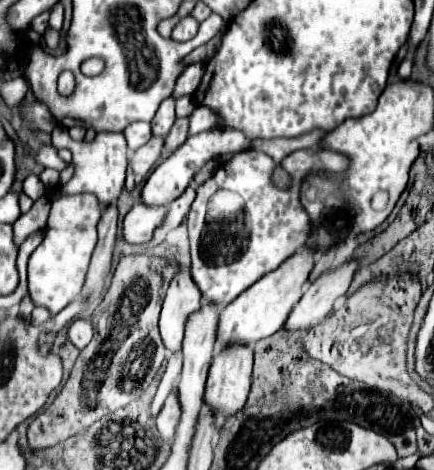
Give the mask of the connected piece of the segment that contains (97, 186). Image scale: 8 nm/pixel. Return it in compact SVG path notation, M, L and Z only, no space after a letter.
M56 126L52 130L52 144L58 148L68 148L74 156L74 166L76 172L74 176L66 182L54 188L52 192L52 200L60 198L60 196L70 196L70 194L94 194L98 198L98 202L102 206L110 206L116 204L122 190L124 190L124 176L126 176L126 140L122 132L98 132L96 138L92 142L74 142L68 136L68 130L62 126Z

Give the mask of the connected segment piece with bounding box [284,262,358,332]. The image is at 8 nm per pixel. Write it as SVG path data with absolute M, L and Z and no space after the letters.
M346 262L330 274L324 274L314 280L290 312L284 330L296 332L322 322L334 310L334 302L346 294L356 268L356 262Z

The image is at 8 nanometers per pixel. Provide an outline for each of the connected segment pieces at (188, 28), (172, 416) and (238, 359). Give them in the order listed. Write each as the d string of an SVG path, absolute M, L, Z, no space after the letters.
M186 16L186 18L182 18L182 20L178 22L178 26L172 30L172 38L174 38L176 42L186 42L188 38L194 38L196 32L198 32L198 22L196 22L194 18Z
M172 392L168 398L166 398L166 404L164 408L160 410L158 418L156 418L156 424L158 424L158 432L162 436L164 442L170 442L172 436L174 436L174 430L178 426L178 420L180 420L180 406L178 406L178 398L176 398L176 392Z
M230 346L214 358L214 362L210 366L208 382L206 382L206 398L204 400L216 418L218 430L222 430L226 418L238 414L246 406L250 386L252 386L252 350L248 346Z

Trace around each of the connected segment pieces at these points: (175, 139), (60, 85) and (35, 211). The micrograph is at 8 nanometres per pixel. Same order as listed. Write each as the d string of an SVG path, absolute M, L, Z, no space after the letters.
M176 118L170 134L164 138L164 156L174 154L174 150L182 146L186 138L188 138L188 118Z
M62 72L57 80L57 90L62 96L70 96L74 90L74 74Z
M46 196L38 198L32 206L30 212L22 214L16 222L14 222L14 238L16 238L16 244L20 246L20 242L24 242L24 238L38 230L38 228L44 228L46 220L48 220L48 212L50 212L50 200L46 200Z

